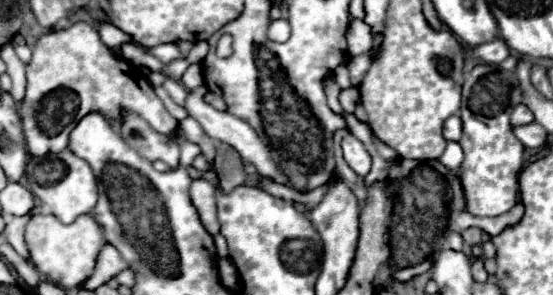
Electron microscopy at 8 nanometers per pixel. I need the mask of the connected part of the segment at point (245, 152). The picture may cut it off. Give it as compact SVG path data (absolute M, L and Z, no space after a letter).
M200 86L200 88L196 88L194 92L188 94L188 98L186 98L186 112L188 112L188 116L192 116L194 120L198 120L200 126L204 128L204 132L206 132L210 138L220 140L220 142L232 146L234 150L238 150L240 158L242 158L244 162L254 164L260 176L264 176L264 178L268 178L268 180L272 180L272 182L290 186L290 178L286 178L286 174L282 174L282 170L278 170L278 164L274 162L274 158L272 158L272 154L270 154L268 142L262 140L262 138L256 134L256 130L254 130L248 122L244 122L244 120L240 120L240 118L234 118L232 114L220 112L220 110L212 108L210 104L206 104L206 102L202 100L204 94L206 94L206 86Z

